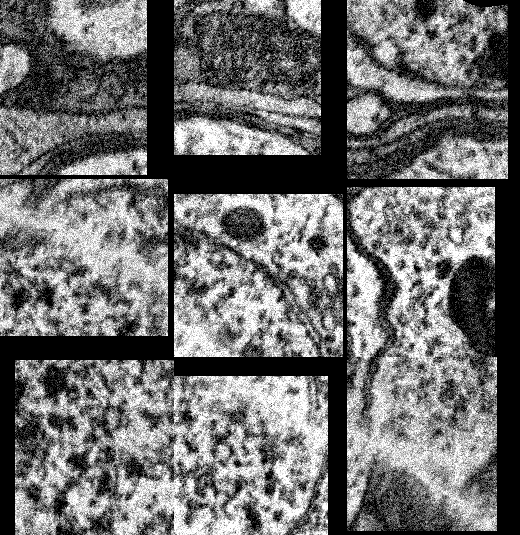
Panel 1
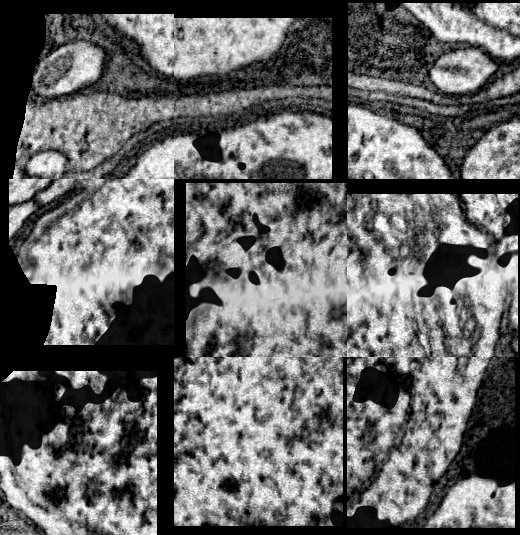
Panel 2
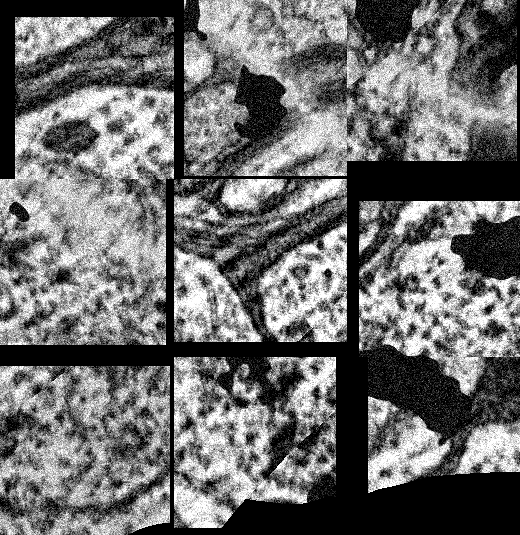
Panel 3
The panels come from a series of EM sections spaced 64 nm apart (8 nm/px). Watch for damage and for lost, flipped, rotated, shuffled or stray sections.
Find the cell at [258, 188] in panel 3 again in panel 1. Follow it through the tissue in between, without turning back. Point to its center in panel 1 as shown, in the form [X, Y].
[362, 117]

